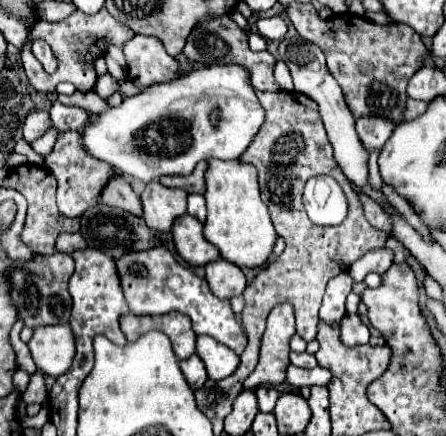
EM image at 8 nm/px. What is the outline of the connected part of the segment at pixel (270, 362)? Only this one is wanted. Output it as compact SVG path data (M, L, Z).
M284 302L274 306L268 316L268 326L262 336L260 360L254 372L246 378L244 388L256 390L262 384L282 384L286 380L286 368L290 364L290 338L296 334L294 308Z

